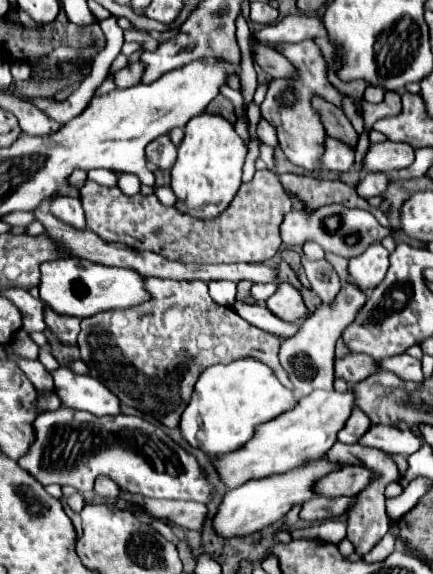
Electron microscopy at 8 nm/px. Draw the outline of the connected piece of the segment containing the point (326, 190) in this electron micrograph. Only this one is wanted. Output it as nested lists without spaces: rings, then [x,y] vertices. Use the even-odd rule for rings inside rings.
[[[279,174],[279,180],[283,188],[287,188],[305,208],[319,208],[325,204],[343,204],[351,208],[363,208],[389,228],[385,214],[379,208],[373,208],[363,200],[351,186],[339,182],[339,180],[321,180],[313,176],[299,176],[299,174]]]

